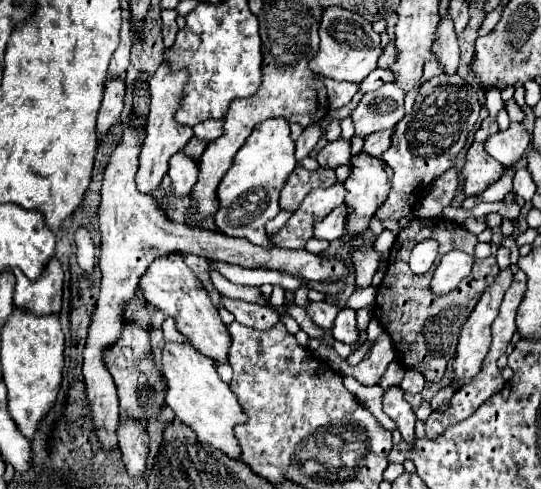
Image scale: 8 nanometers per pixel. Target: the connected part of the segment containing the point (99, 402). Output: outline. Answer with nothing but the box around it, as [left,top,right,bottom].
[84,124,348,450]

